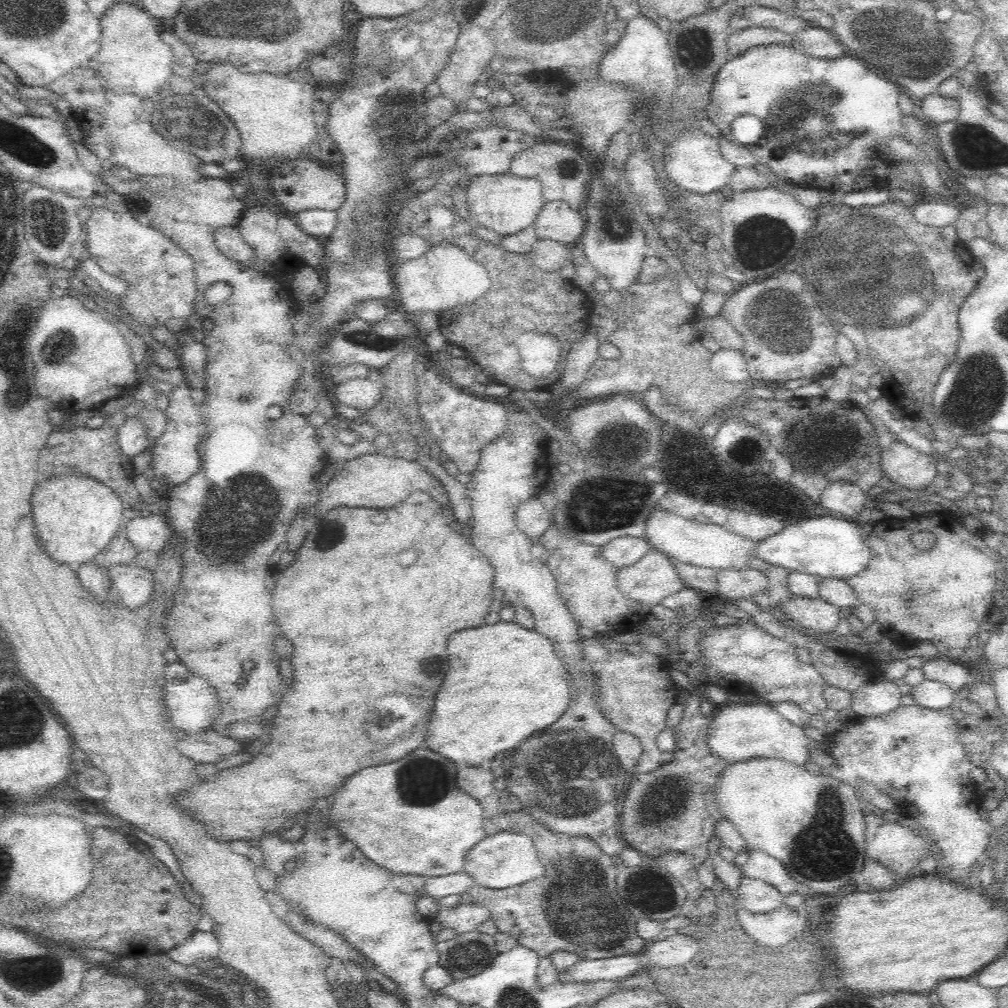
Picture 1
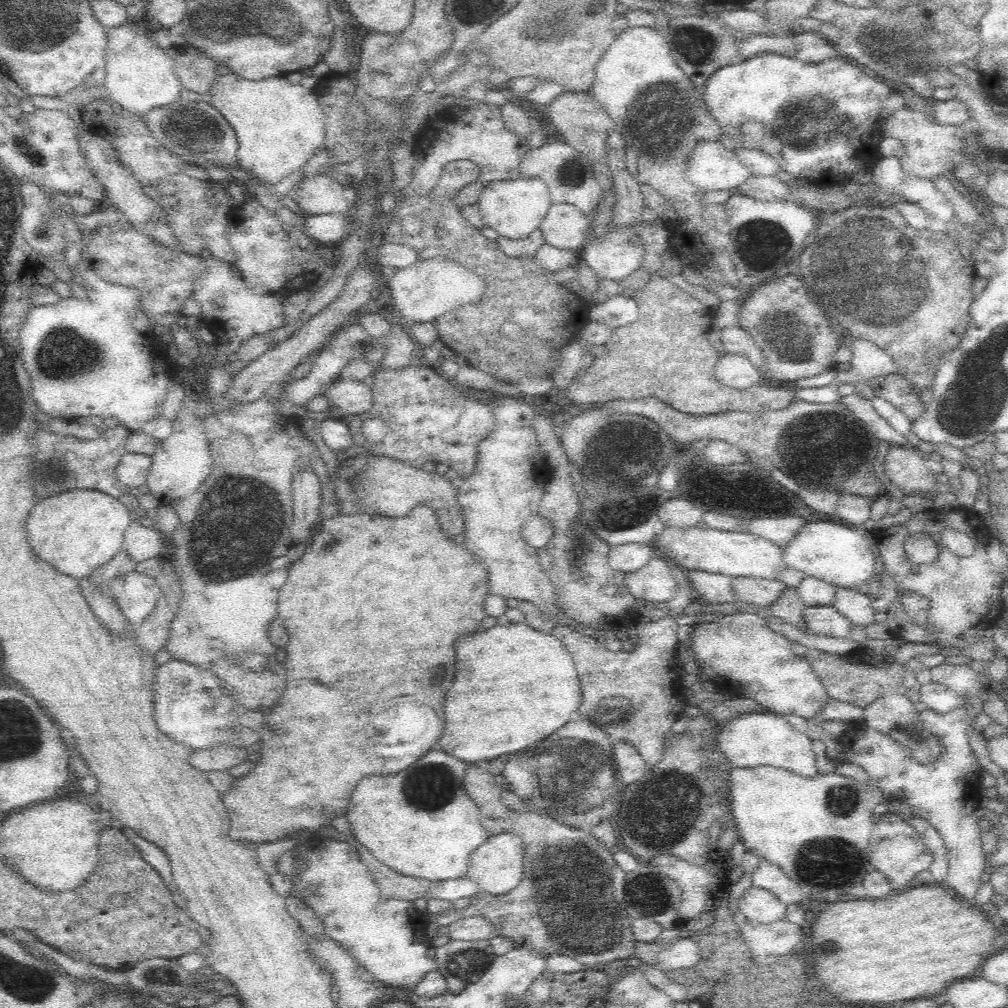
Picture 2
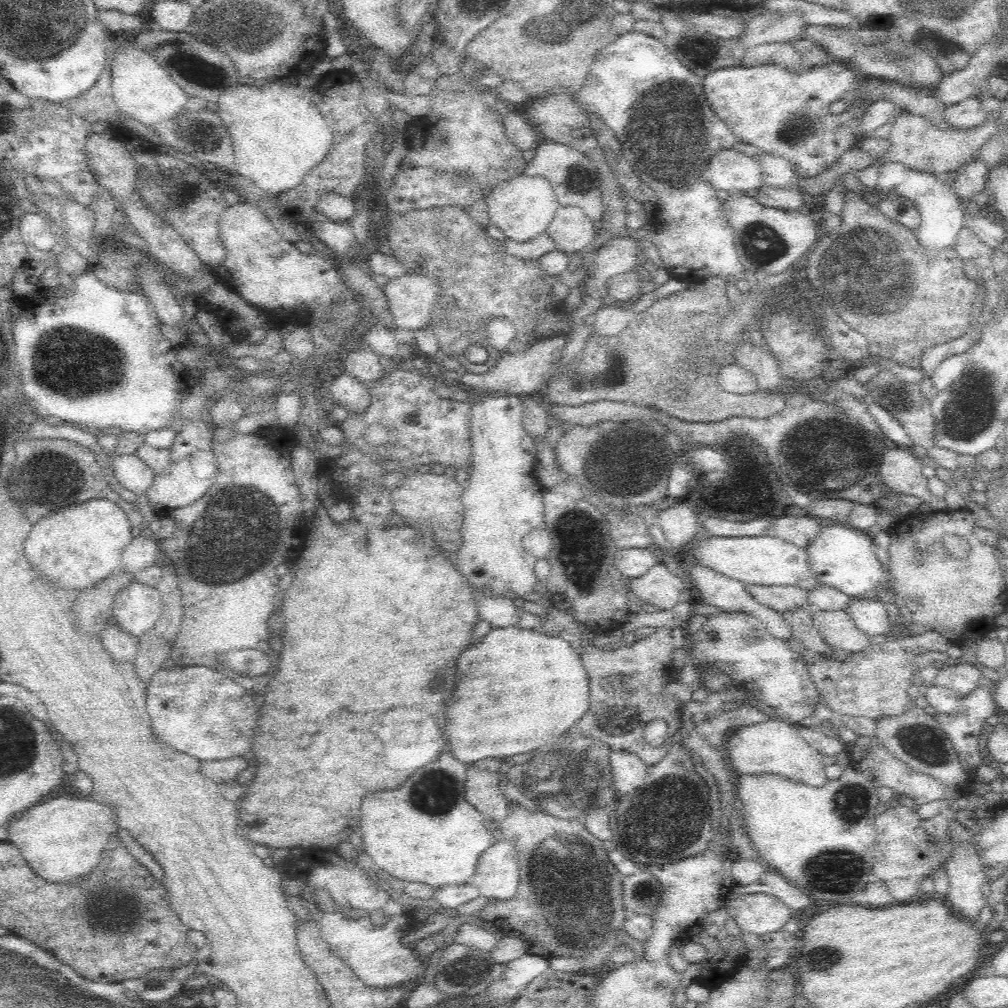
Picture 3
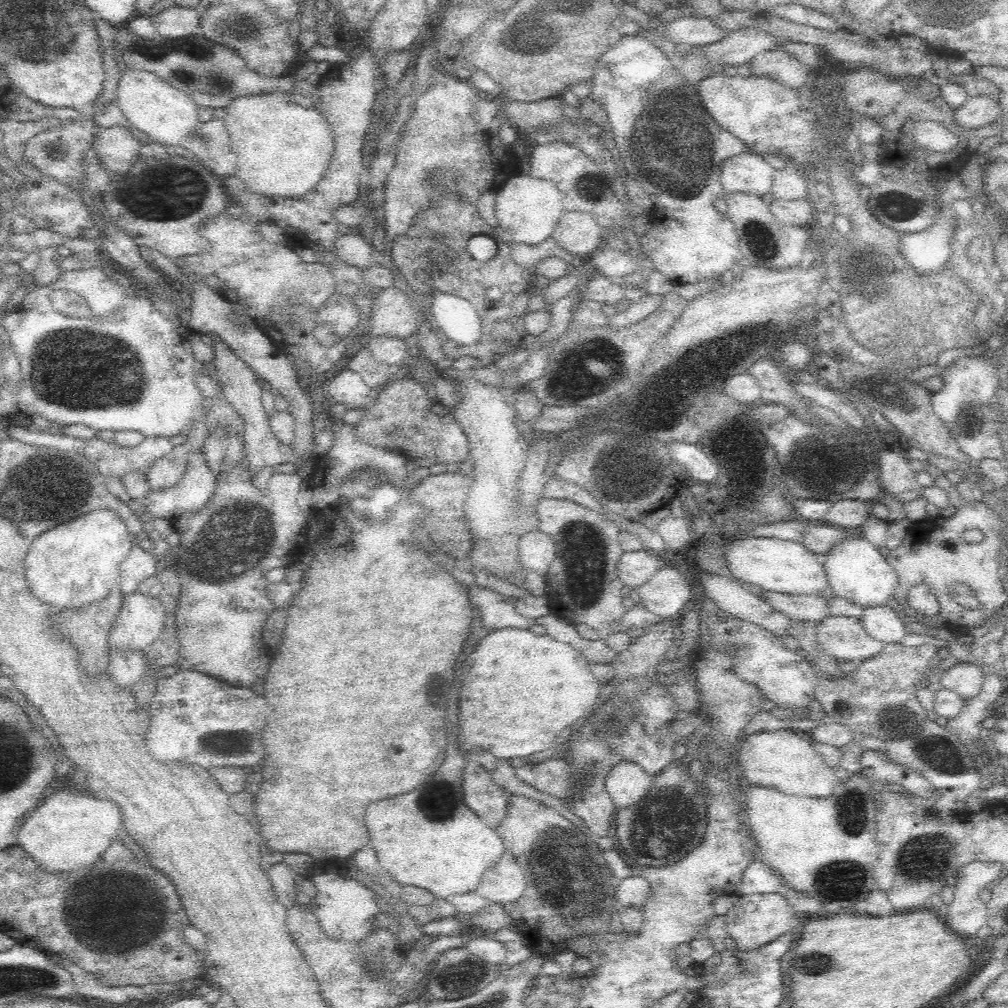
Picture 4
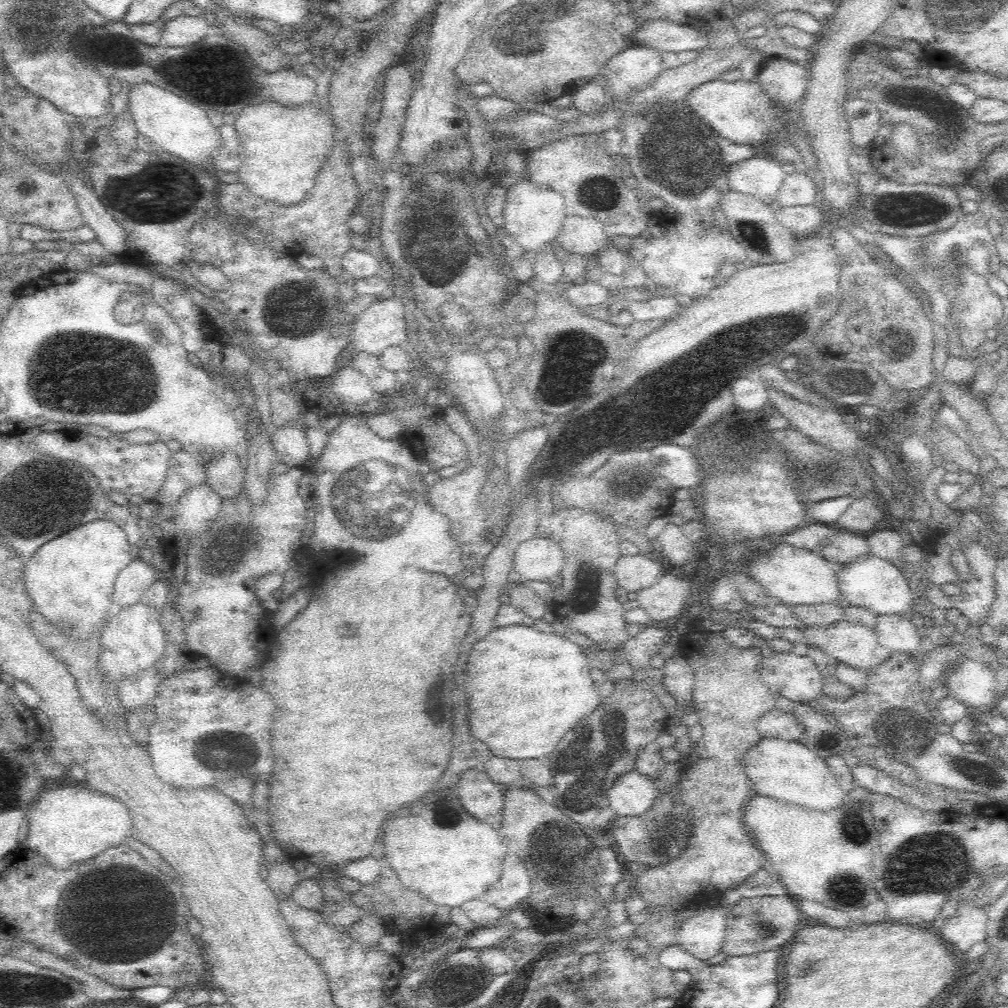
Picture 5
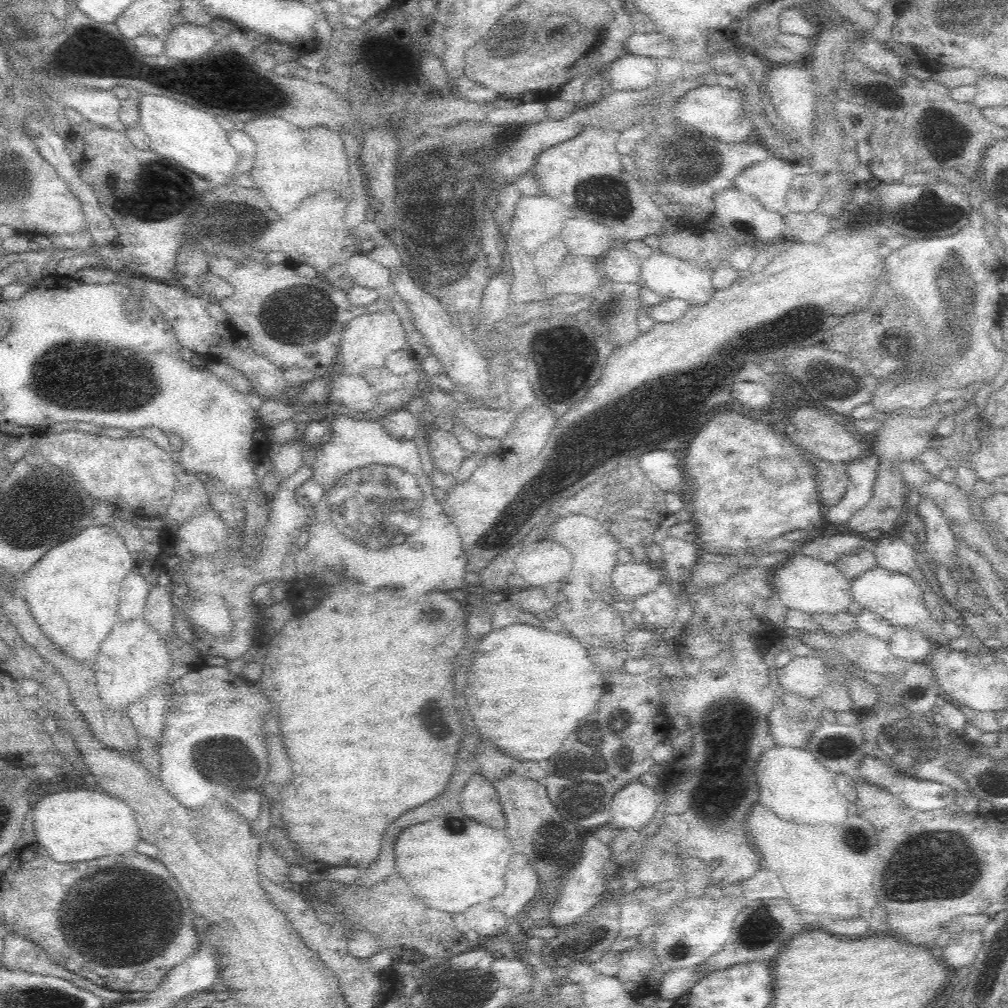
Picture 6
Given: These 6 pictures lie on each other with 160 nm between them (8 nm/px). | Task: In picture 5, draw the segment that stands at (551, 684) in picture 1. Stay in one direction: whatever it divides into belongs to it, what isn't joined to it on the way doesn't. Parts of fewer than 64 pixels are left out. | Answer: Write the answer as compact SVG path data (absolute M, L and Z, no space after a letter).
M516 623L492 630L486 638L474 644L466 664L466 680L470 688L468 722L472 736L482 740L493 756L509 759L544 761L564 734L580 720L592 714L600 704L600 694L590 676L587 654L580 646L558 634L544 634L530 626Z

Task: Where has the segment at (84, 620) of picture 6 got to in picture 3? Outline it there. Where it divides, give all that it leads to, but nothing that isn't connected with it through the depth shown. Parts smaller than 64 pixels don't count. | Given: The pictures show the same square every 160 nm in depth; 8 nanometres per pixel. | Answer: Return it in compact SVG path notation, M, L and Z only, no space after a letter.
M92 499L40 518L24 544L26 558L50 582L66 590L94 586L121 567L121 554L132 538L127 514L114 501Z

